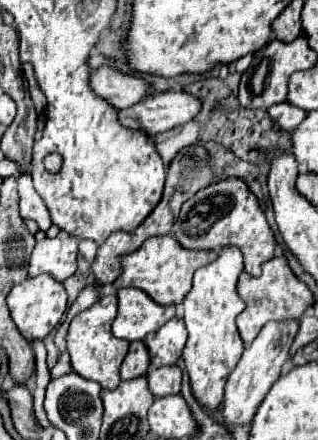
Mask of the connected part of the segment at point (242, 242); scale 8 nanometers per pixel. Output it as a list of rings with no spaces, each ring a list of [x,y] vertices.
[[[242,178],[218,180],[186,200],[172,234],[184,248],[190,250],[218,250],[228,244],[238,246],[244,254],[244,270],[252,276],[260,274],[262,262],[274,258],[276,248],[276,238],[266,222],[266,216]]]

